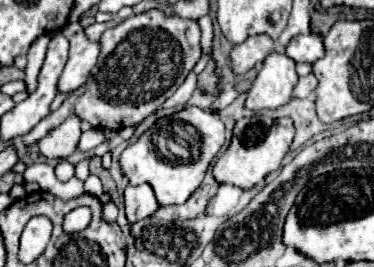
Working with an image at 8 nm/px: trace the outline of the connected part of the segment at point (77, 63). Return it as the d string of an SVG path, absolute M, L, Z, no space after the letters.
M78 22L66 24L62 28L62 34L70 42L70 56L68 56L66 68L64 68L62 76L60 76L58 92L70 94L88 80L88 74L90 74L92 66L96 64L100 48L98 48L98 42L86 40L84 30L82 30L82 26Z

